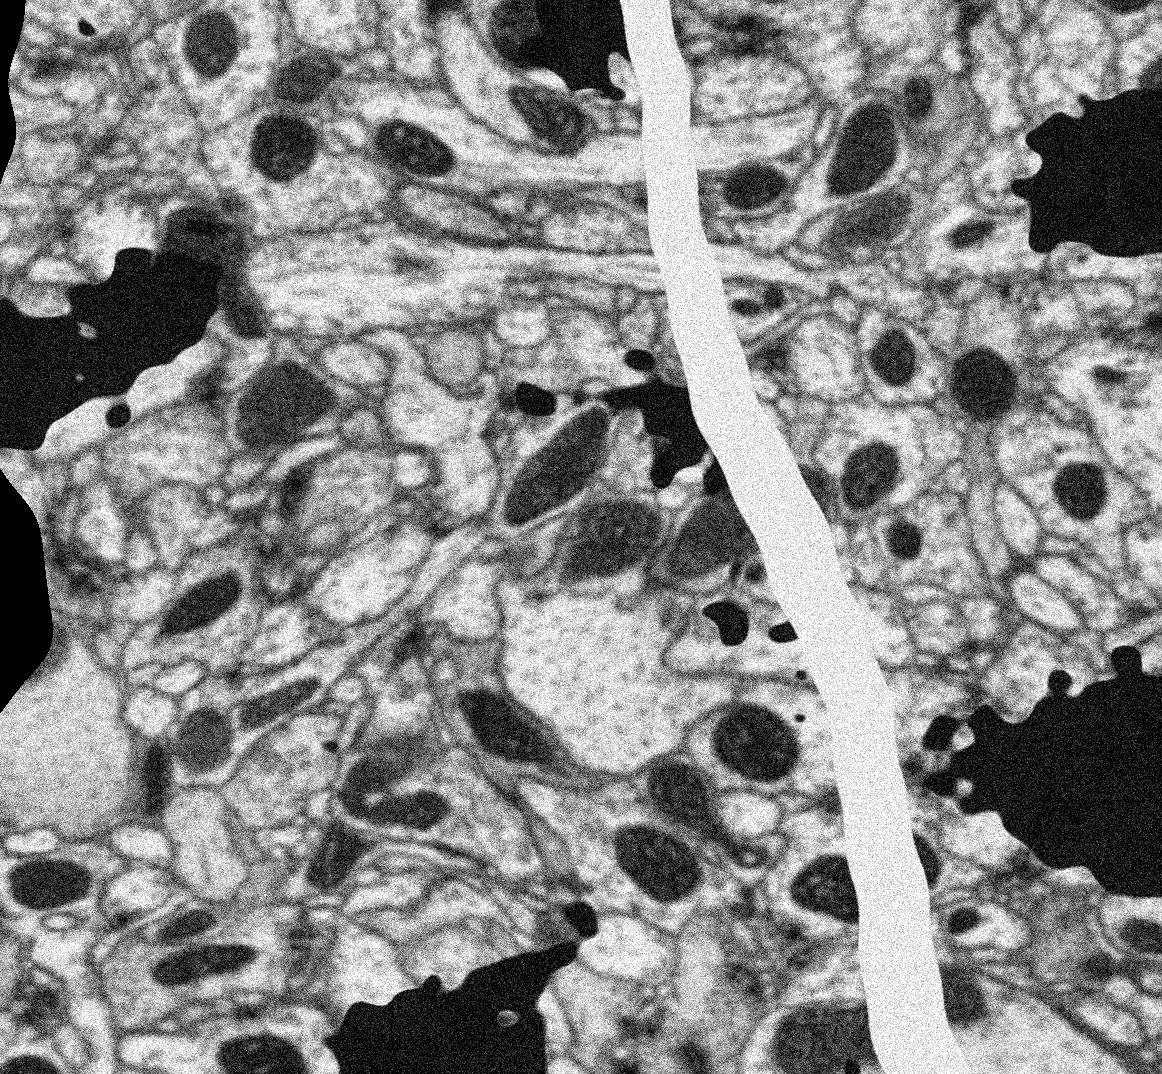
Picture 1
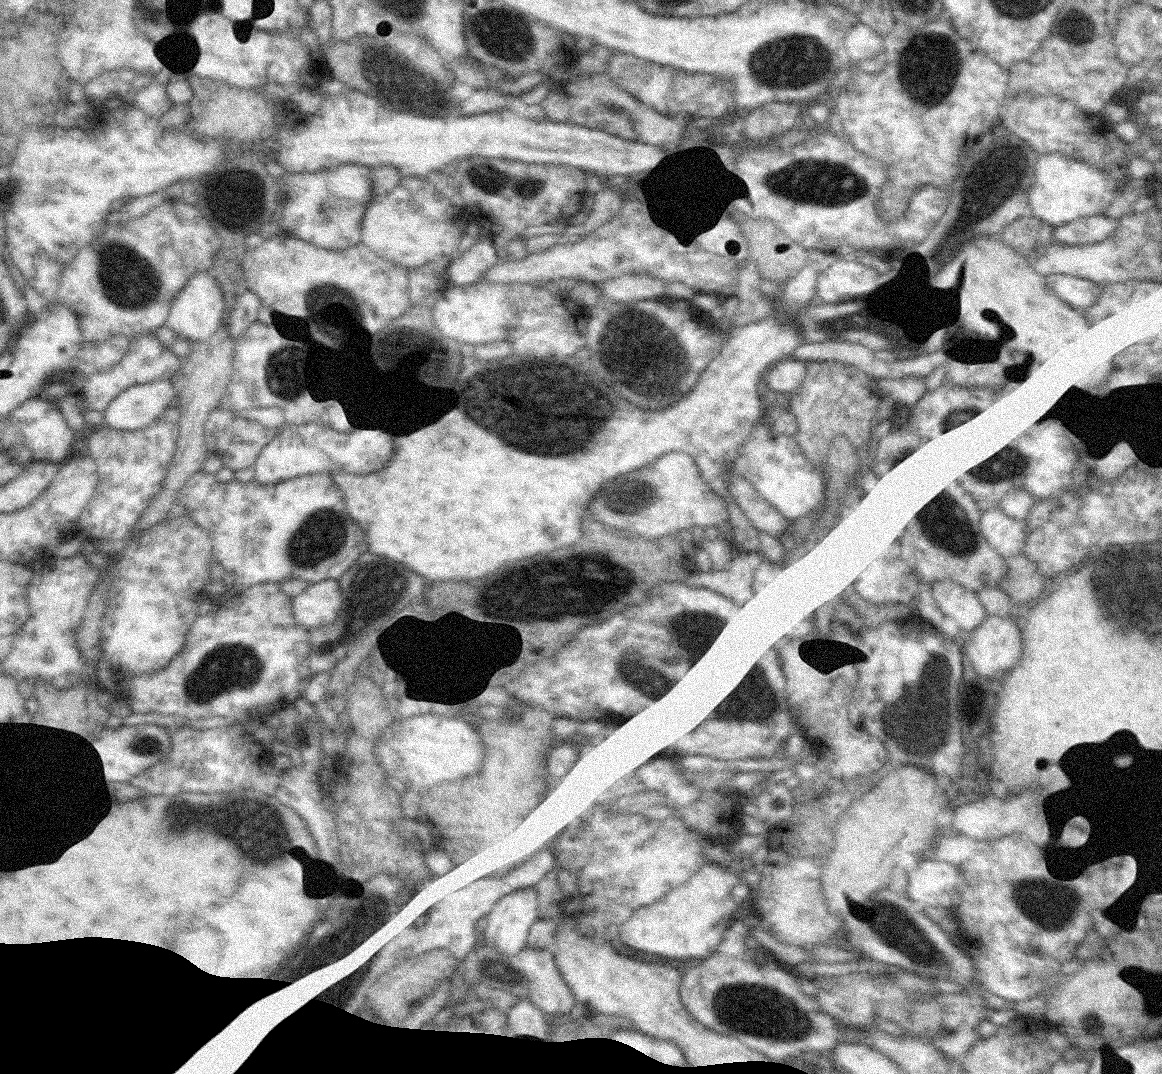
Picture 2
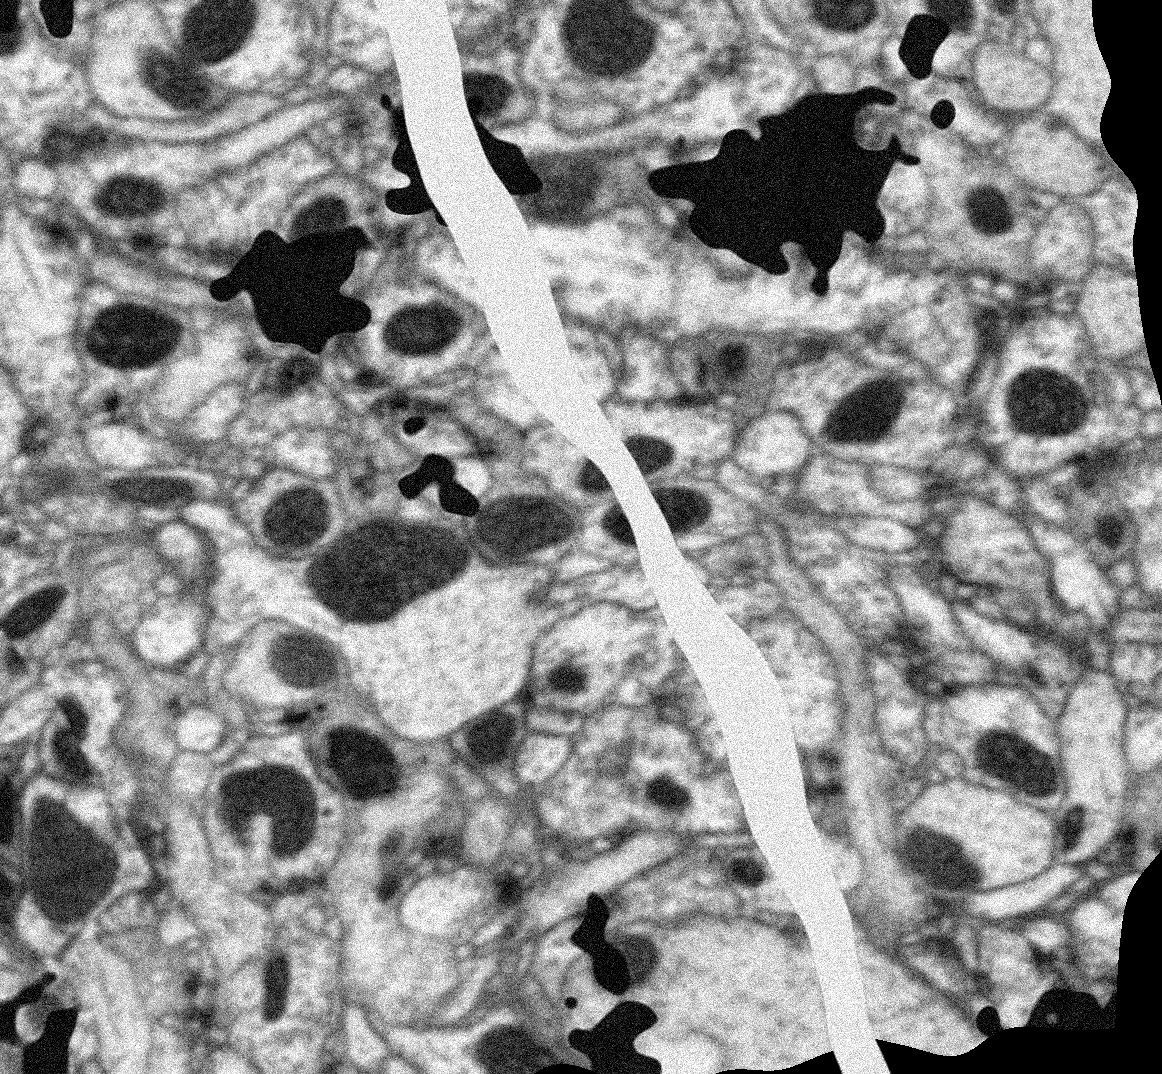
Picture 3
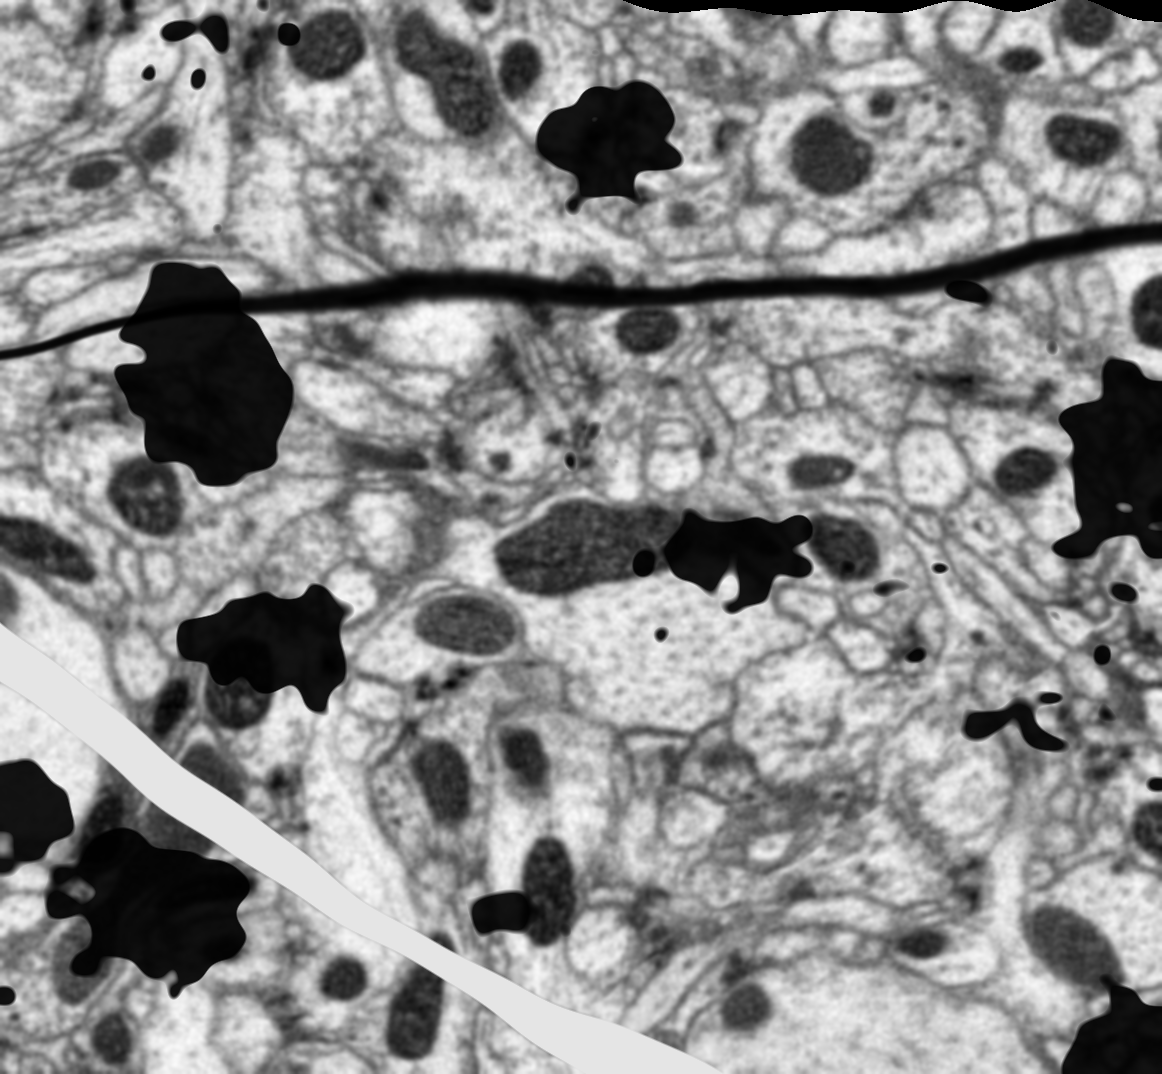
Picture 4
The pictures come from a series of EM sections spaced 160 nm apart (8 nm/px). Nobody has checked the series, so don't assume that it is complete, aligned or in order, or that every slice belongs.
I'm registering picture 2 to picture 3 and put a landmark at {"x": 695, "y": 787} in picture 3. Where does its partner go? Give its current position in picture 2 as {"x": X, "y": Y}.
{"x": 177, "y": 669}

